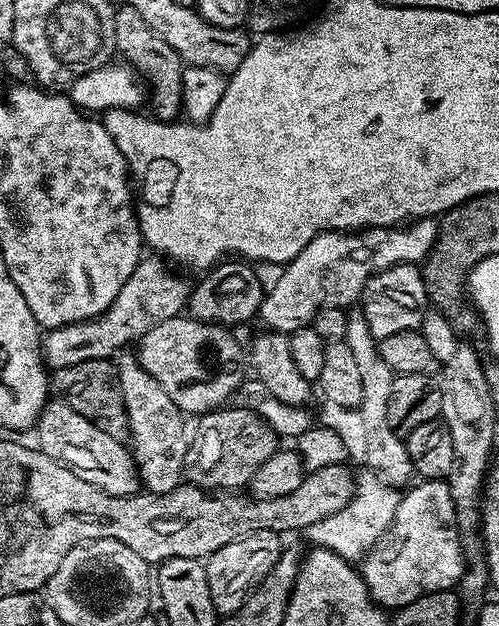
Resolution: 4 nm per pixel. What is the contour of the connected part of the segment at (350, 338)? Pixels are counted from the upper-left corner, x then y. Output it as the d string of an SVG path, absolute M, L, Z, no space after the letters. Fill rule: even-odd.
M352 311L347 317L346 342L357 361L357 370L361 373L361 406L357 410L359 424L363 427L363 452L367 455L366 467L381 477L392 488L402 489L413 480L413 469L409 462L409 454L404 437L393 434L389 426L389 393L393 390L396 373L392 372L385 362L381 362L381 354L375 335L369 330L367 320L362 311Z

